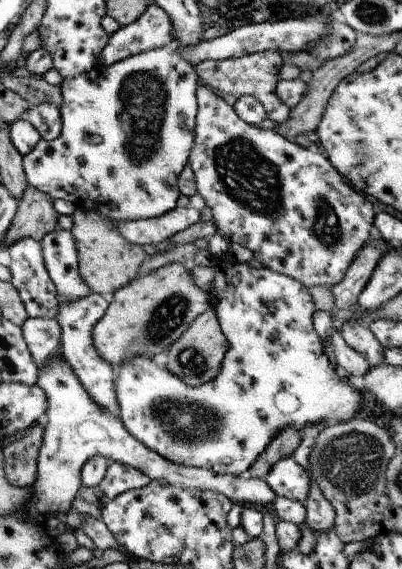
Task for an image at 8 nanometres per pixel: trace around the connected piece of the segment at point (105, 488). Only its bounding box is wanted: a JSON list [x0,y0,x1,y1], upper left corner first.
[79,461,150,507]

